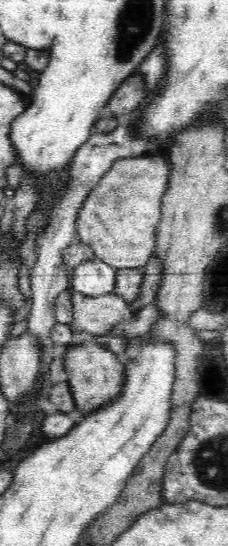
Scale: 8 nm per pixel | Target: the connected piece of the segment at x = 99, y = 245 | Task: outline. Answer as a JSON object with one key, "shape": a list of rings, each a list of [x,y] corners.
{"shape":[[[131,156],[114,161],[91,189],[79,210],[76,232],[93,248],[94,257],[118,270],[143,268],[155,254],[155,231],[161,221],[161,199],[169,183],[171,167],[163,157]]]}

